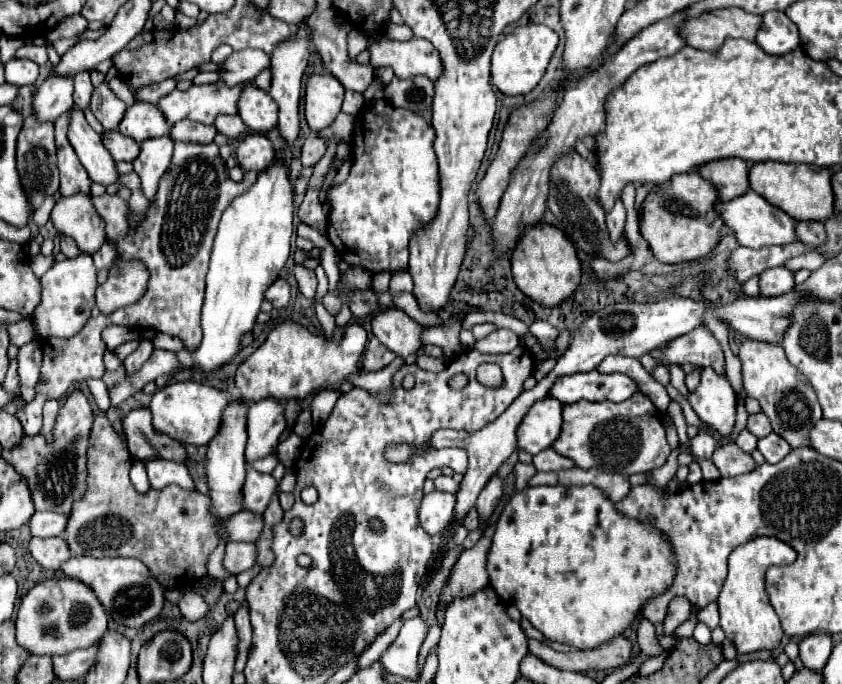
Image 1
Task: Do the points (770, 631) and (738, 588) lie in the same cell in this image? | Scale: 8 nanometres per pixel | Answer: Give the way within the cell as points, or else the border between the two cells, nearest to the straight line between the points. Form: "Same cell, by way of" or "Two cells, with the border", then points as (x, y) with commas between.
Same cell, by way of (760, 610)

